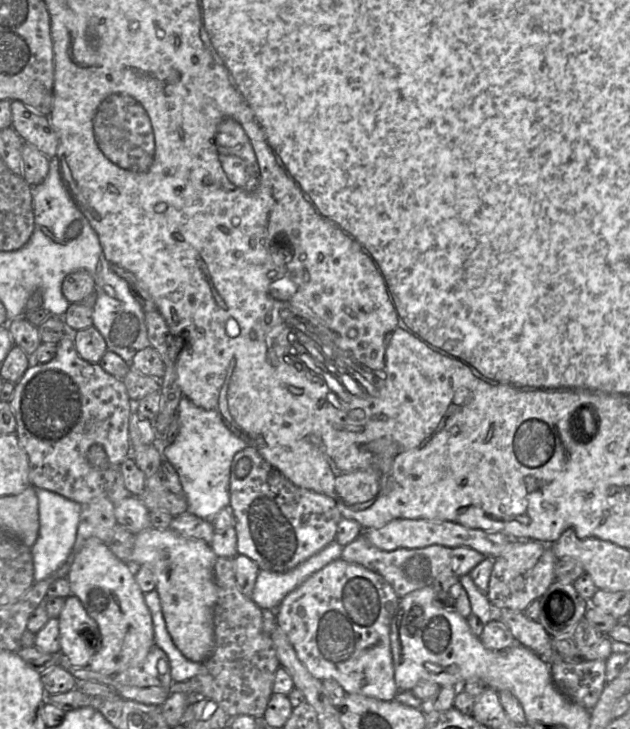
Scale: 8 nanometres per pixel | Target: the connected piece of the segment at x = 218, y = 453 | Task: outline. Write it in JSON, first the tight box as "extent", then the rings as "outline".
{"extent":[161,396,248,523],"outline":[[[182,396],[179,402],[177,417],[179,433],[173,443],[161,445],[162,455],[174,466],[179,475],[188,504],[187,512],[212,523],[219,511],[229,505],[232,461],[235,454],[244,450],[248,444],[232,433],[218,411],[198,407],[185,396]]]}

